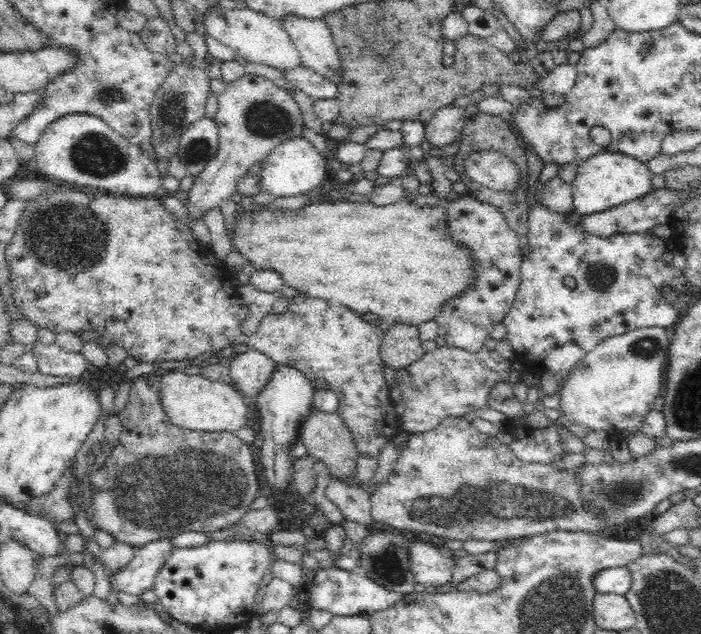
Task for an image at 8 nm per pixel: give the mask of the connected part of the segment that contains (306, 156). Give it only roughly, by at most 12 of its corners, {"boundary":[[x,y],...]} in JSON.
{"boundary":[[304,136],[280,142],[260,163],[264,191],[307,194],[330,179]]}

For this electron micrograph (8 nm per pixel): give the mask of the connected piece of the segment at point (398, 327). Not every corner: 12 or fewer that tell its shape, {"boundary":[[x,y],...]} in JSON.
{"boundary":[[392,321],[380,357],[394,370],[424,353],[419,329]]}

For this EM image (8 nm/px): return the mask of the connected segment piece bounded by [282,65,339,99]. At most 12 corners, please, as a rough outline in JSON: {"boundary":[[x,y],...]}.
{"boundary":[[303,65],[282,70],[292,88],[311,99],[337,98],[332,79]]}

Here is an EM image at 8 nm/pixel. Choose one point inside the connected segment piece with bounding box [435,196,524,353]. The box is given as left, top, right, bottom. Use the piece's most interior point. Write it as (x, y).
(465, 322)

